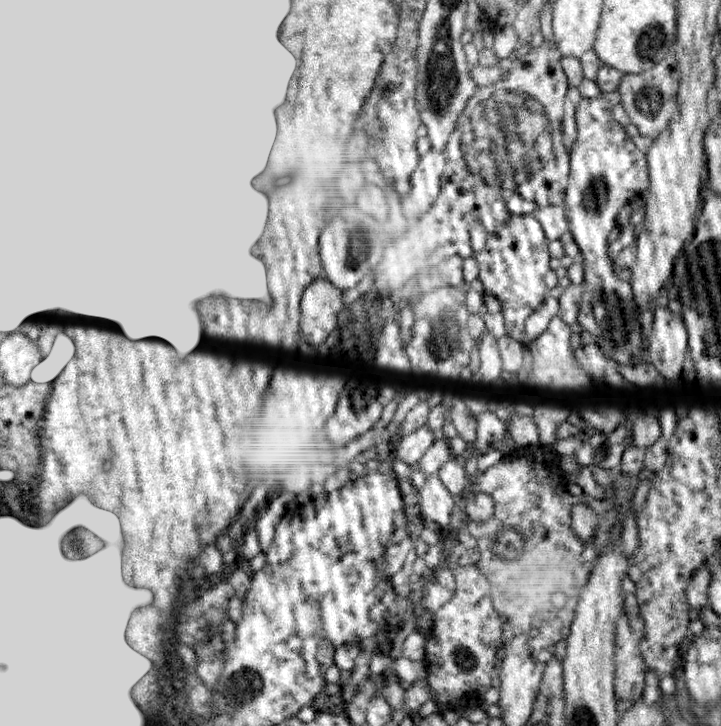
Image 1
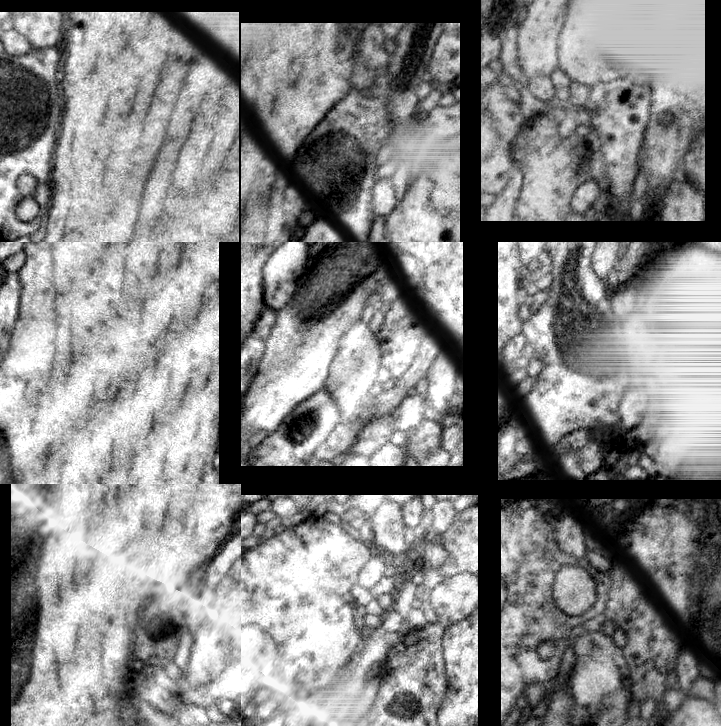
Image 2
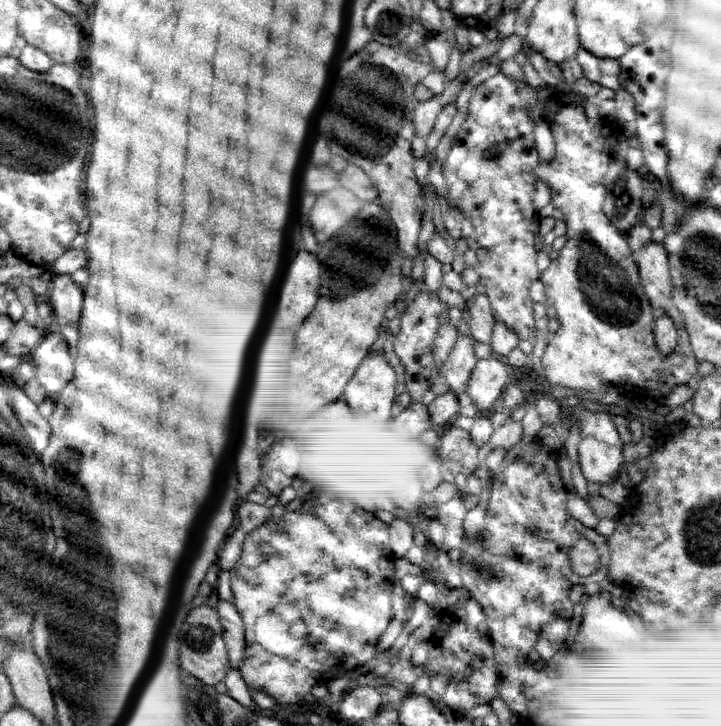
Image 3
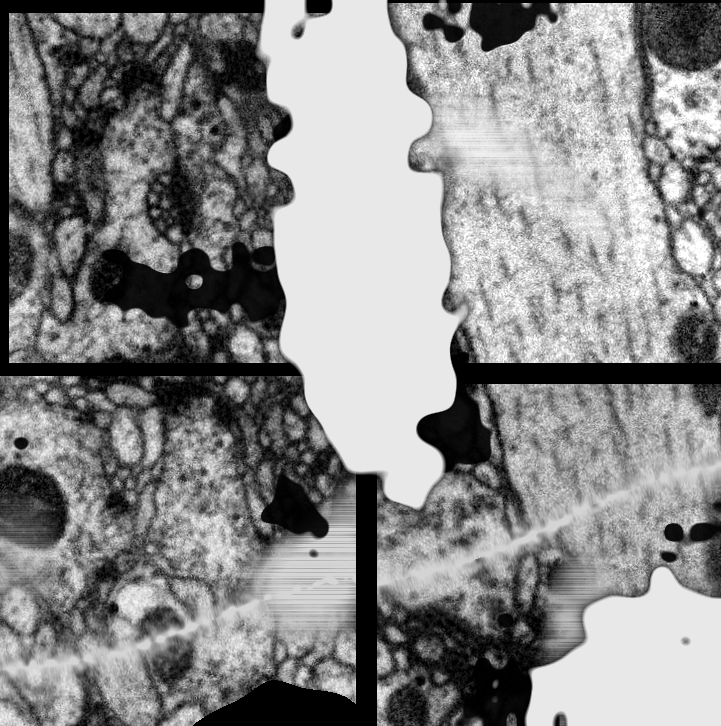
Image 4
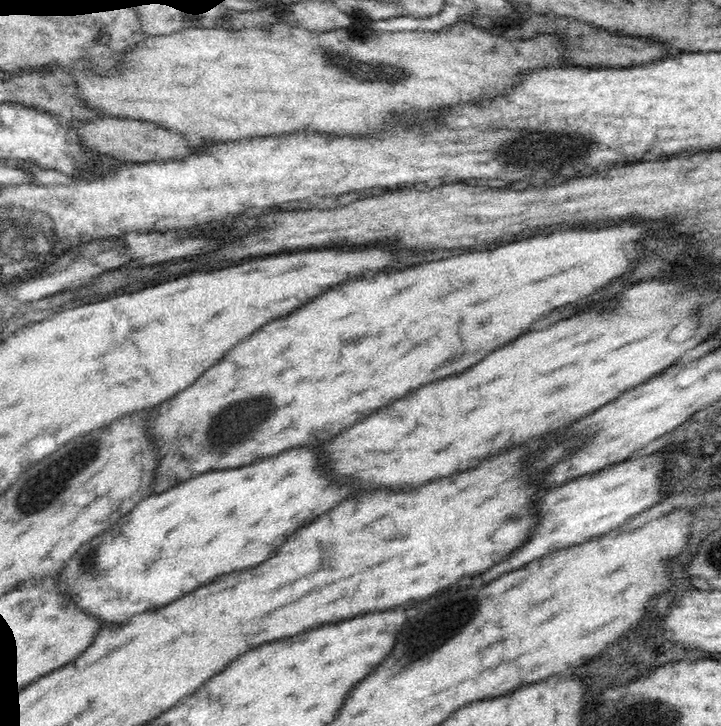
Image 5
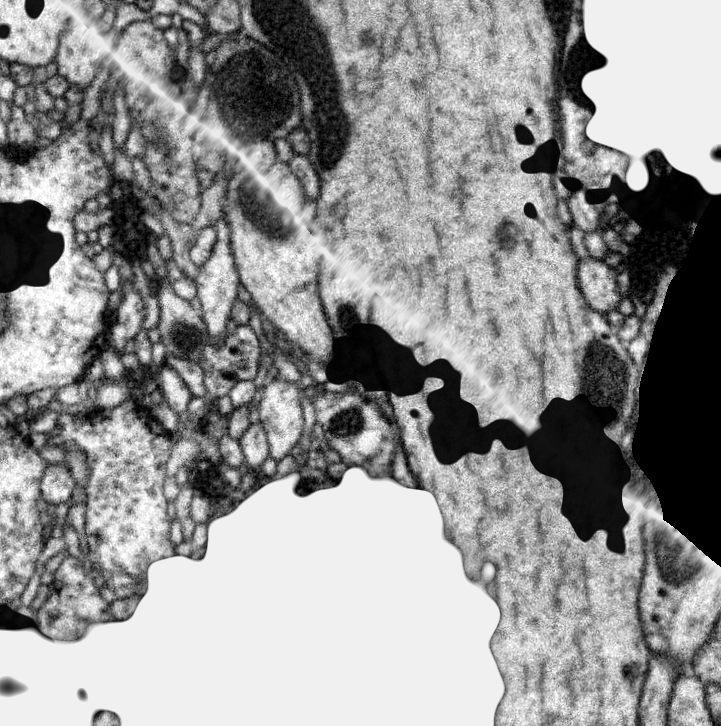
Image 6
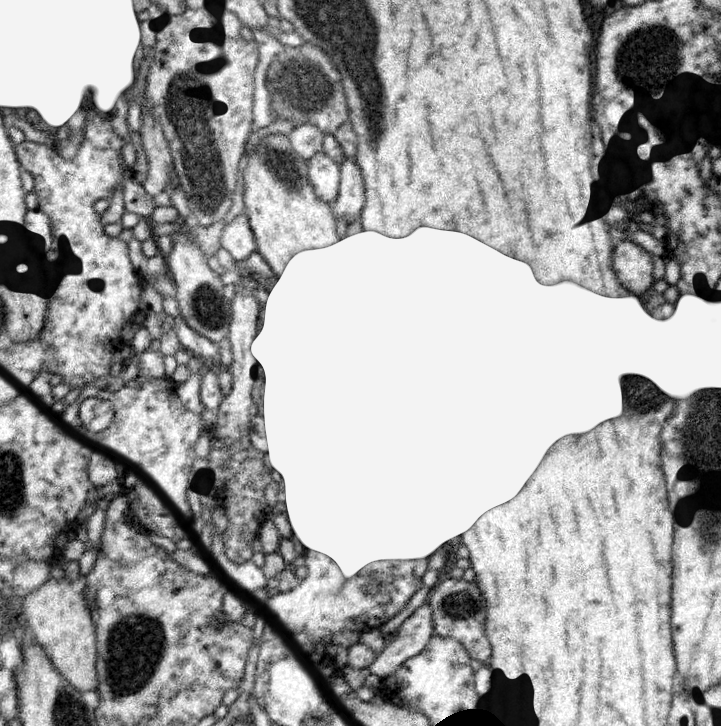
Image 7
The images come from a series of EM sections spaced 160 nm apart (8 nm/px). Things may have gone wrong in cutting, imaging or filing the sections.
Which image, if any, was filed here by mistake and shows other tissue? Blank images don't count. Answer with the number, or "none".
5

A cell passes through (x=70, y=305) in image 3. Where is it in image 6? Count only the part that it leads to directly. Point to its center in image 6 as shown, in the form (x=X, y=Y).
(x=585, y=217)

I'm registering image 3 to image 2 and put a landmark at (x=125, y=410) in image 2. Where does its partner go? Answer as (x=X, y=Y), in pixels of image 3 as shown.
(x=203, y=429)

